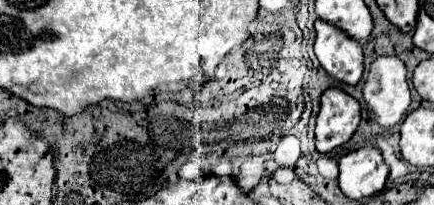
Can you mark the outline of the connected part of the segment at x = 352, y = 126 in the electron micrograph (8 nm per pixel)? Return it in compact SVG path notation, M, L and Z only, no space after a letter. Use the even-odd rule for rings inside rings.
M329 87L321 95L321 111L317 115L317 127L315 127L317 151L319 153L329 153L329 151L341 147L343 143L347 143L351 139L351 135L357 131L359 121L361 121L361 105L359 105L359 101L353 99L351 95L347 95L339 87Z

